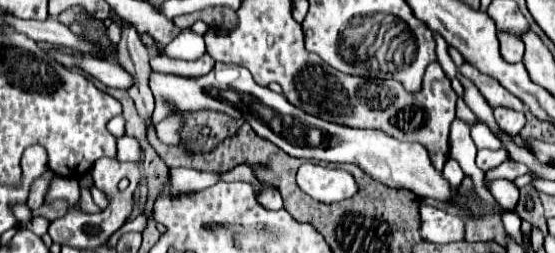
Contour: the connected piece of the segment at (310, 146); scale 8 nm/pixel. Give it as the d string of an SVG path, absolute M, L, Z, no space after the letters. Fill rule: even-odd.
M217 63L211 73L195 79L151 73L149 87L157 99L157 107L151 119L153 125L163 121L173 109L197 111L211 107L235 119L247 121L255 129L255 133L259 133L259 137L275 143L291 157L317 159L325 163L355 163L361 171L365 171L369 177L381 181L387 187L403 187L417 193L417 197L433 197L437 201L457 207L463 217L471 219L471 209L465 207L465 203L455 203L455 199L459 199L459 191L451 187L451 183L443 177L443 171L437 171L433 167L429 151L423 145L403 143L395 137L389 137L381 129L357 129L307 115L301 109L293 107L283 94L273 93L267 87L257 85L245 67L227 67ZM225 73L229 73L231 79L223 77Z

